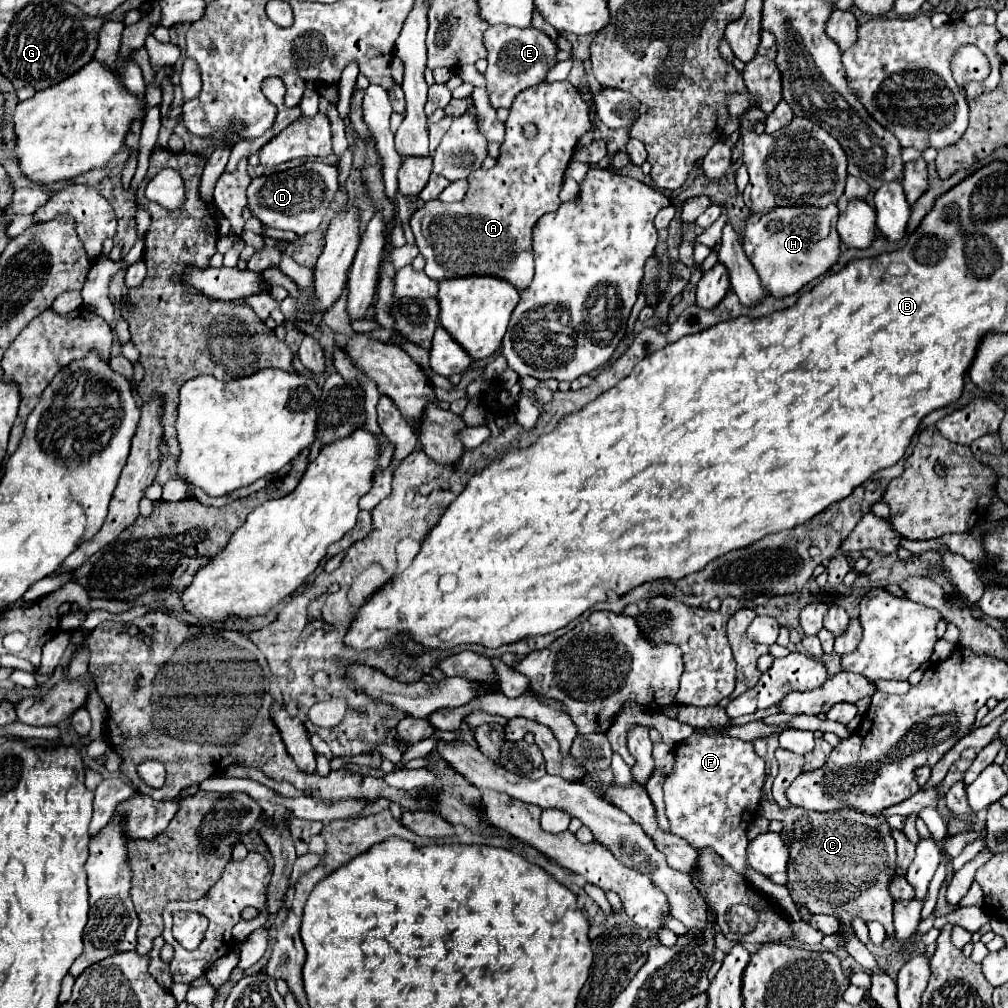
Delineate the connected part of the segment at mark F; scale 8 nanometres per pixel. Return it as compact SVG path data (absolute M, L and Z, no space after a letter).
M691 735L675 747L673 771L667 775L663 785L671 833L679 835L695 849L713 849L731 869L735 869L741 877L745 877L749 885L753 885L749 879L749 867L745 857L745 849L749 843L747 827L757 817L757 809L763 797L763 783L765 761L753 751L751 743L727 735Z

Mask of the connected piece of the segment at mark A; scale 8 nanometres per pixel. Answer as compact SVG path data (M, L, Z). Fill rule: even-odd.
M569 81L541 83L521 91L511 109L509 119L505 121L505 141L501 143L501 155L493 169L477 169L469 175L469 191L463 201L443 203L439 199L427 201L411 215L411 229L415 233L415 241L419 253L425 257L425 273L435 279L451 279L465 277L473 273L489 273L495 277L503 277L513 281L517 289L525 289L533 279L533 249L531 249L531 229L539 217L549 211L555 211L559 201L559 191L563 185L565 169L573 157L579 137L591 127L589 123L589 107L581 101L575 87ZM533 123L537 127L535 137L525 137L523 127Z

